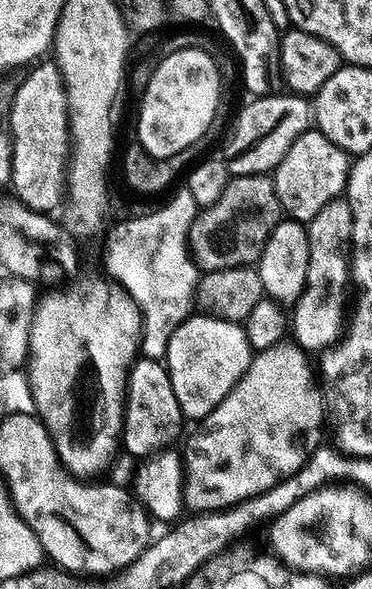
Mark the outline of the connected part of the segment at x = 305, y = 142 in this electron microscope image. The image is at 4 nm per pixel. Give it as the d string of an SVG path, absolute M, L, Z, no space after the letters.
M309 127L294 139L294 147L286 151L275 167L274 180L281 210L293 221L312 221L326 203L337 200L347 190L349 170L349 154L330 143L319 129Z

